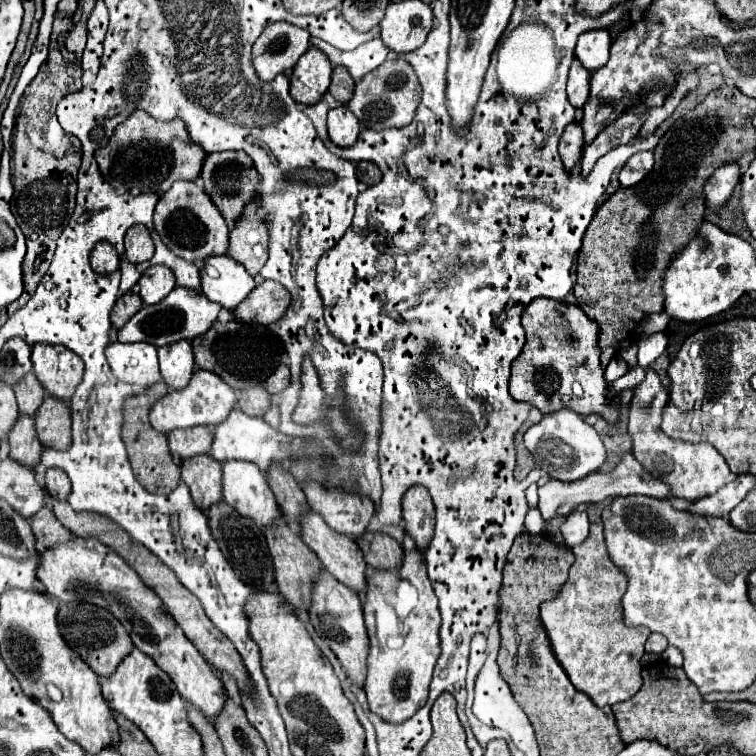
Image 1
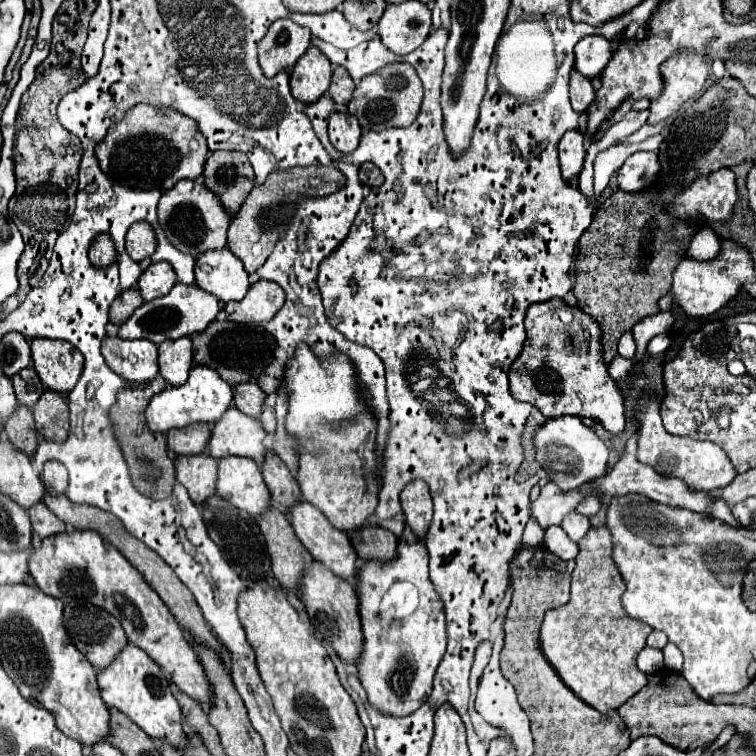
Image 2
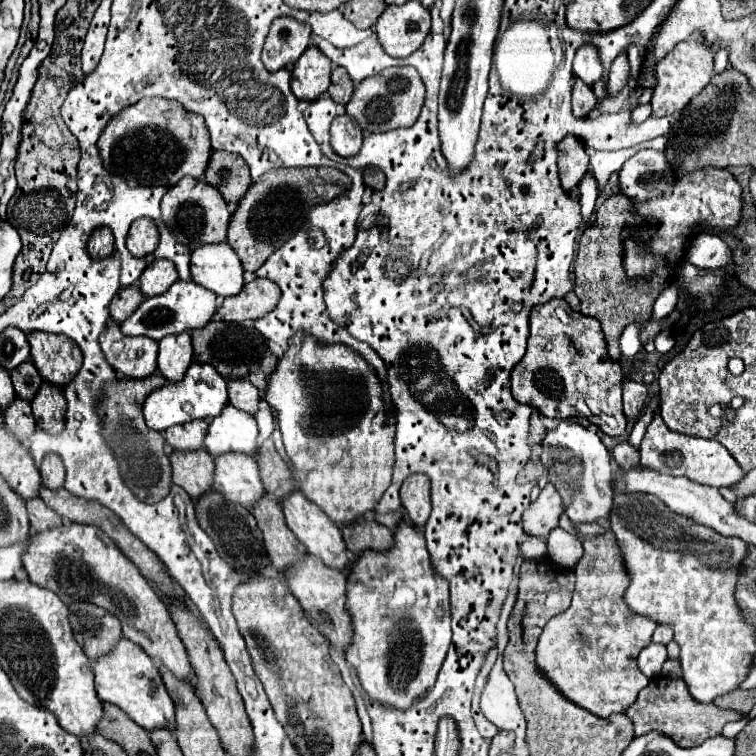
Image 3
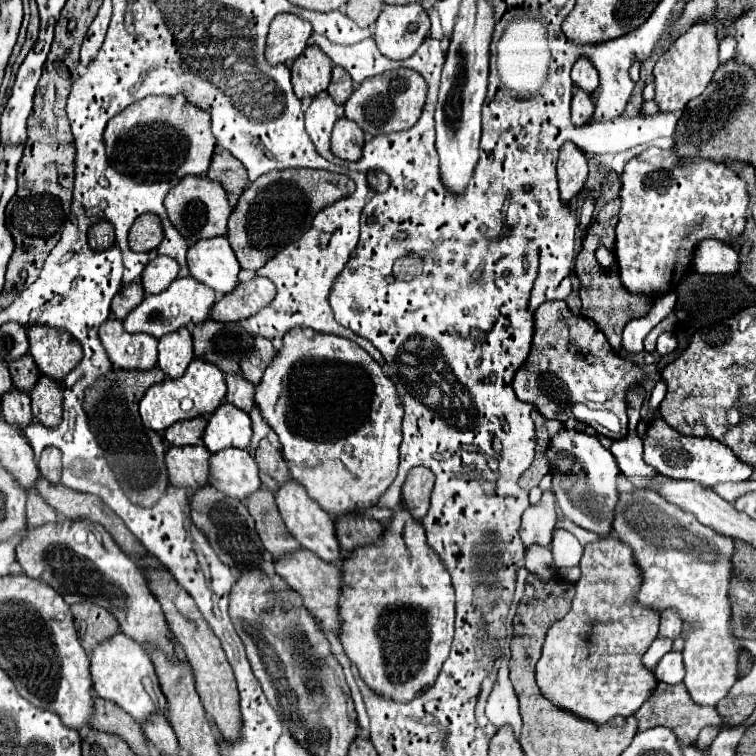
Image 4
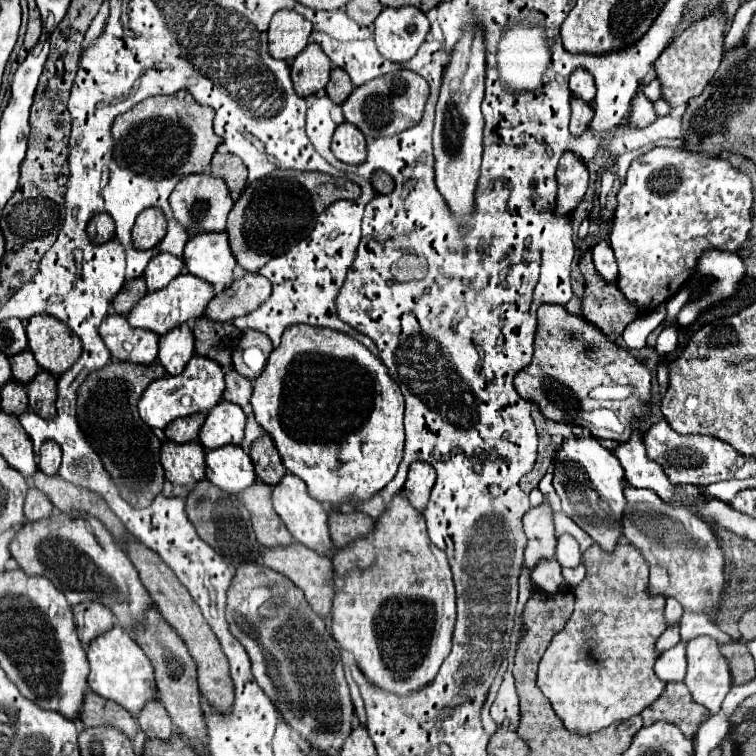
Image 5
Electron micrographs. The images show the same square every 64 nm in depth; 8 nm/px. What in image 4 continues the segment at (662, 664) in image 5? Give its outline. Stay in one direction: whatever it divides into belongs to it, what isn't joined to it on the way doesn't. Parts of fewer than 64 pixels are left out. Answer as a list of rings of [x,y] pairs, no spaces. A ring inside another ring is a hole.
[[[668,652],[656,666],[654,670],[656,678],[660,682],[682,682],[684,678],[684,662],[682,662],[682,654],[680,652]]]

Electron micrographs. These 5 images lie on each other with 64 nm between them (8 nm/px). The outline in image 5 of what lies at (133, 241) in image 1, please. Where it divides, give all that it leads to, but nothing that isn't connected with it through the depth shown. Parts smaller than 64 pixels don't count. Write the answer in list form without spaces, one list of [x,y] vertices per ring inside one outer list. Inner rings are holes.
[[[160,208],[142,210],[136,218],[134,228],[132,228],[134,246],[140,250],[156,248],[158,242],[166,236],[166,228],[168,228],[168,222]]]

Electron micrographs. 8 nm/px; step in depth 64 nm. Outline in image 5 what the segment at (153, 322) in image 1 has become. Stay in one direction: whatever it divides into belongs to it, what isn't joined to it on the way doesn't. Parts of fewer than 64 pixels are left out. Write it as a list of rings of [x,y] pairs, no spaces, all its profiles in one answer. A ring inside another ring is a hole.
[[[180,274],[174,278],[168,286],[162,290],[148,292],[128,314],[128,324],[134,328],[148,328],[156,334],[166,334],[178,324],[184,324],[188,320],[200,318],[204,314],[206,304],[214,298],[214,286],[210,282],[202,282],[202,278],[196,278],[192,274]]]

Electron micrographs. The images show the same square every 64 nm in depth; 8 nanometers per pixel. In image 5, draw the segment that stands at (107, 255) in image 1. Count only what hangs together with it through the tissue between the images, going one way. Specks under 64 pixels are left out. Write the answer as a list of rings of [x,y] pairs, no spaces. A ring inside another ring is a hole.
[[[106,212],[94,214],[94,218],[90,218],[90,222],[88,222],[88,236],[92,238],[94,244],[112,240],[114,238],[114,220]]]

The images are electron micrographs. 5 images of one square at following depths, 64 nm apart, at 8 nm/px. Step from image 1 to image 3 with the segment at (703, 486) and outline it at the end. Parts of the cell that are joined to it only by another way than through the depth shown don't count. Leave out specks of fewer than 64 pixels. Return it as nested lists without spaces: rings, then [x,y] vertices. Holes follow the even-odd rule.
[[[658,412],[654,414],[654,420],[646,428],[646,436],[640,444],[640,464],[646,468],[652,468],[656,472],[668,474],[668,476],[684,476],[694,482],[700,482],[706,486],[716,486],[716,488],[732,486],[744,478],[742,468],[720,442],[672,432],[672,430],[668,430],[668,426],[664,424],[664,420]]]

